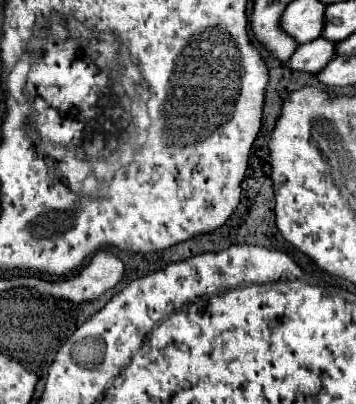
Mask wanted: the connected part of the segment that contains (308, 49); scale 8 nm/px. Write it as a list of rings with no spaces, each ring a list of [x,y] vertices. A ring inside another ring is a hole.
[[[318,38],[312,40],[308,44],[302,44],[298,48],[298,52],[294,52],[294,56],[286,62],[292,70],[300,70],[300,72],[320,72],[332,58],[336,56],[336,42],[328,40],[328,38]]]

